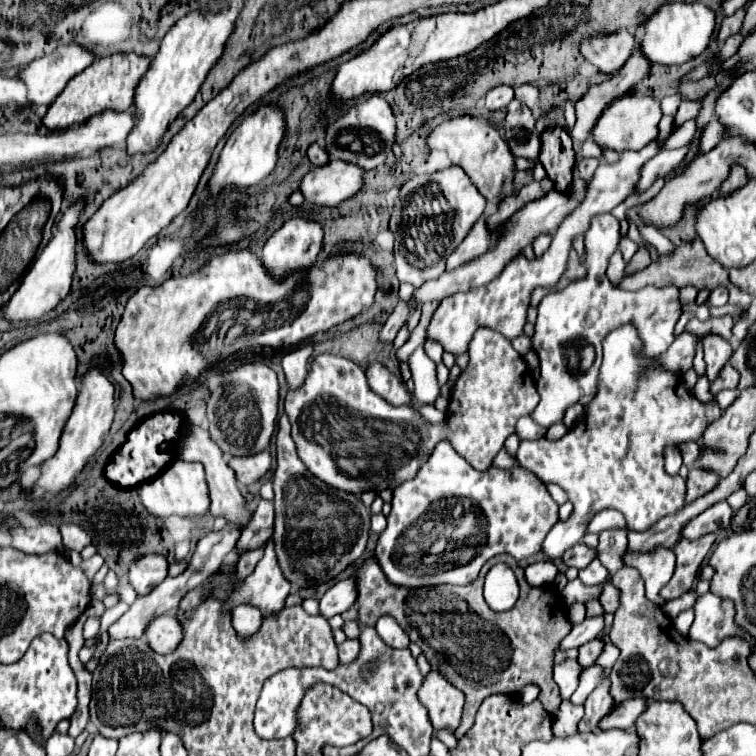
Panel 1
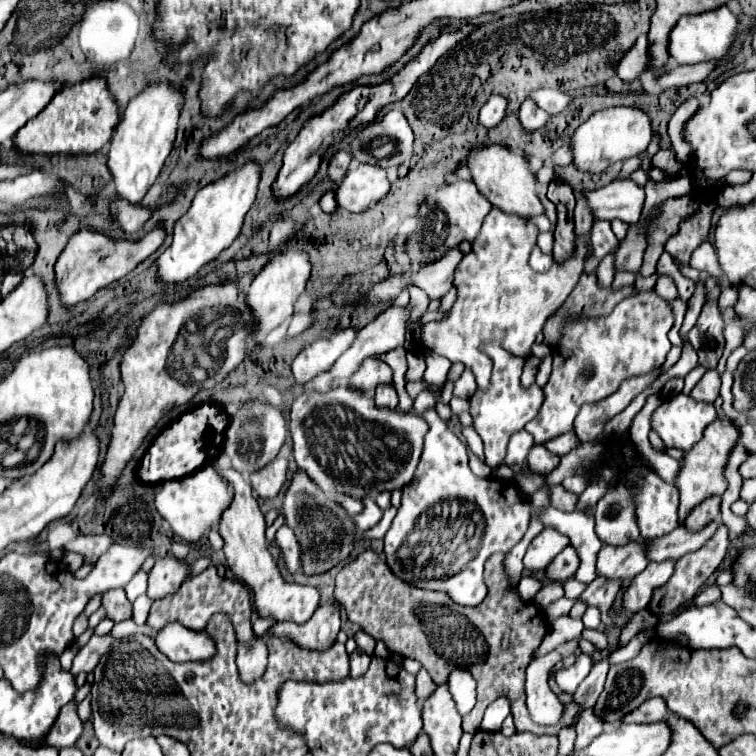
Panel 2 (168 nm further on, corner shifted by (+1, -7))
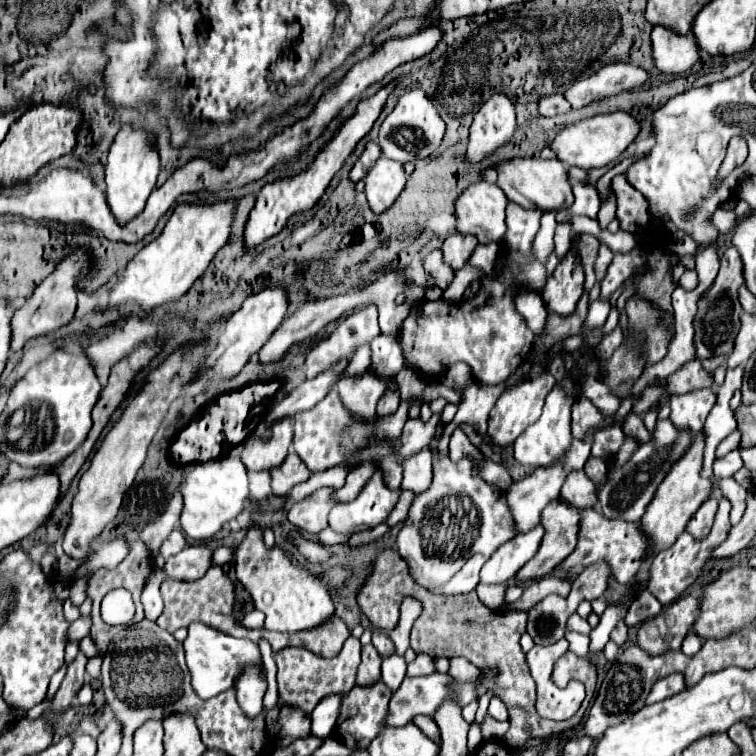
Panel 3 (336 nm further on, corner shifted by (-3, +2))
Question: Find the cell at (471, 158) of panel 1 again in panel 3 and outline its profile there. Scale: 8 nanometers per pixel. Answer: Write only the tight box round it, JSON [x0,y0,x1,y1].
[497,157,573,211]

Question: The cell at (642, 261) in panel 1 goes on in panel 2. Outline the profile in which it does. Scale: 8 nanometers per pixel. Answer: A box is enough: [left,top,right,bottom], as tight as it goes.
[639,192,702,278]

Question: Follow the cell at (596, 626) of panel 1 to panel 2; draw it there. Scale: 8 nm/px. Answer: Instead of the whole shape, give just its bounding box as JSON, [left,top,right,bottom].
[526,638,579,726]

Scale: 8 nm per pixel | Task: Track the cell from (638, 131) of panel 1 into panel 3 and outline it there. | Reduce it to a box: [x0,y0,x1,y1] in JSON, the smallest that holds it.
[551,111,639,169]

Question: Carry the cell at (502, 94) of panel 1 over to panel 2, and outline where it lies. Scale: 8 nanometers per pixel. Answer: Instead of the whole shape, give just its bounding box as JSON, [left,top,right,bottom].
[479,96,507,128]

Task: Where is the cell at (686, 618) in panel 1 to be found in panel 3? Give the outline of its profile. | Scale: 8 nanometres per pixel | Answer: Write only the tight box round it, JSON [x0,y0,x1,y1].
[625,589,661,625]

